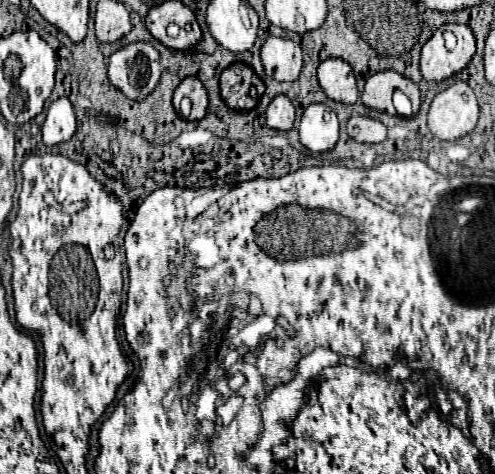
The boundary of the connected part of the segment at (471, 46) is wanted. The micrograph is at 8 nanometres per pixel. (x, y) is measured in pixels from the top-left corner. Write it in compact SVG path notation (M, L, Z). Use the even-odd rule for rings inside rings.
M445 23L441 25L431 39L421 47L421 75L427 81L443 81L453 73L459 73L475 55L475 37L467 25ZM451 29L457 37L457 47L447 51L443 47L443 31Z

